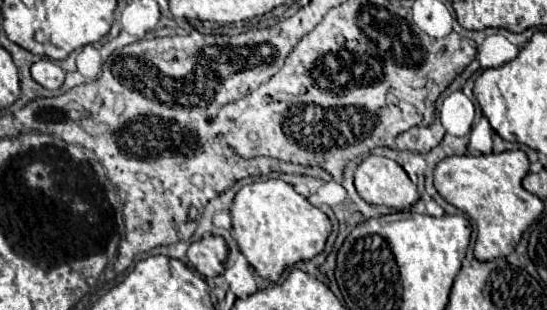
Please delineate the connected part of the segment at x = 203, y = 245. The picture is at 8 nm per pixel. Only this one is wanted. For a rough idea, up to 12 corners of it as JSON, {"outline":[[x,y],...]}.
{"outline":[[201,237],[187,259],[203,277],[223,273],[227,245],[223,237]]}

